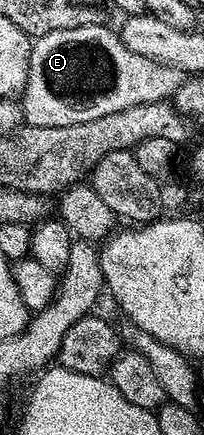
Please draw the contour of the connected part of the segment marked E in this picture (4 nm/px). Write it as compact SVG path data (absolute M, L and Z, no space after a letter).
M101 22L80 25L76 29L56 29L56 33L39 35L30 48L28 81L20 96L25 122L31 127L59 127L80 125L84 121L96 121L96 117L108 117L108 113L120 113L120 109L132 109L141 103L160 103L169 100L184 82L183 72L170 64L158 63L134 53L122 40L121 34Z

